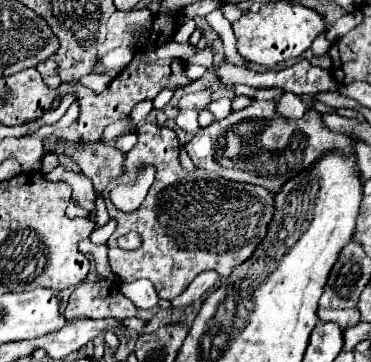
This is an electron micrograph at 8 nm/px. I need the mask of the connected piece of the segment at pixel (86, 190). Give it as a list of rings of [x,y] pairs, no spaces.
[[[59,165],[51,172],[45,174],[45,177],[53,182],[62,180],[71,185],[74,189],[74,199],[88,211],[92,213],[94,211],[94,189],[92,189],[92,182],[82,173],[75,173],[73,171],[65,169]]]

